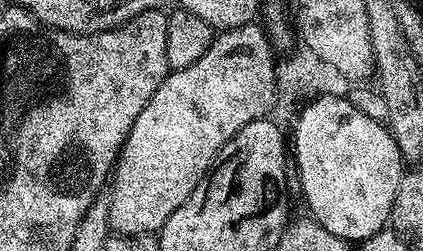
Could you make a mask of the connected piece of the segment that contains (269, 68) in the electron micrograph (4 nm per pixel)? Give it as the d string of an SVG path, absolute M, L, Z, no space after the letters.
M253 21L241 27L232 27L229 31L219 32L213 38L210 49L206 49L206 53L202 53L202 57L198 57L198 61L194 61L194 65L186 65L186 69L178 69L177 71L169 70L168 76L162 81L162 85L158 85L154 97L150 97L150 101L146 101L146 109L142 109L142 113L138 113L138 121L134 121L134 125L124 141L124 146L120 150L120 156L114 168L113 183L116 177L115 188L110 191L110 225L113 232L122 235L145 235L159 232L160 228L166 225L170 213L177 211L188 200L190 193L194 193L194 189L199 183L205 182L206 176L211 172L217 160L221 158L226 144L242 128L250 125L250 121L262 119L273 114L273 107L276 104L277 62L278 55L272 48L267 30L259 22Z

